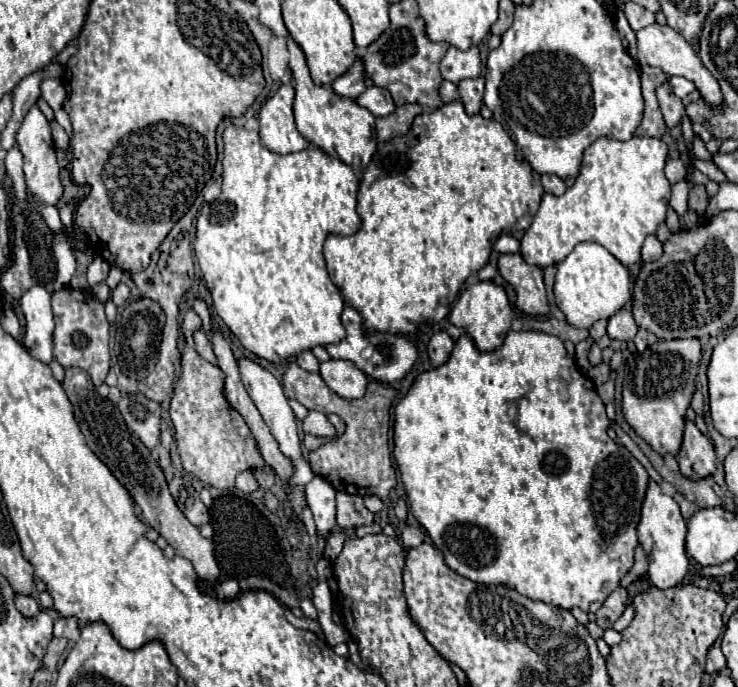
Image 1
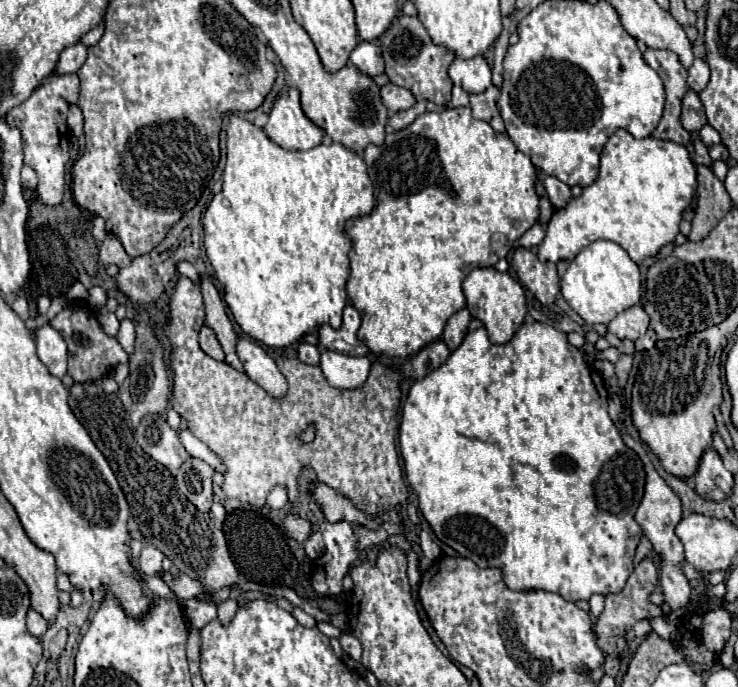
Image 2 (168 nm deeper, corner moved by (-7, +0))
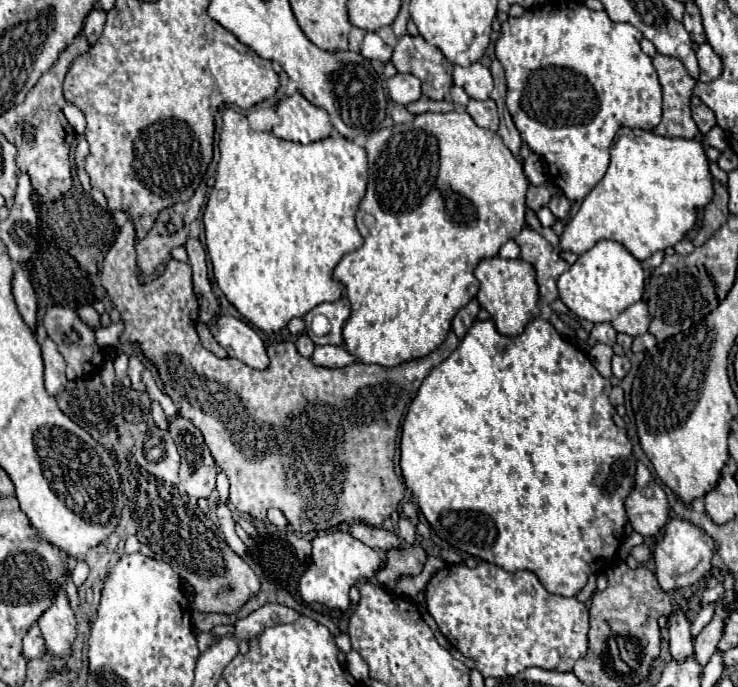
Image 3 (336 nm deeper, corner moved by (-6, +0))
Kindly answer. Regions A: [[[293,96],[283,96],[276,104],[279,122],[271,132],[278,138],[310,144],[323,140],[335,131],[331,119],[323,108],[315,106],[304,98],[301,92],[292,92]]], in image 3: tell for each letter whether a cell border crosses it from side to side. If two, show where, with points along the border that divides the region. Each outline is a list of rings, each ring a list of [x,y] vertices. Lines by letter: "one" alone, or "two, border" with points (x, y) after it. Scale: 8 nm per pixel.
A: one

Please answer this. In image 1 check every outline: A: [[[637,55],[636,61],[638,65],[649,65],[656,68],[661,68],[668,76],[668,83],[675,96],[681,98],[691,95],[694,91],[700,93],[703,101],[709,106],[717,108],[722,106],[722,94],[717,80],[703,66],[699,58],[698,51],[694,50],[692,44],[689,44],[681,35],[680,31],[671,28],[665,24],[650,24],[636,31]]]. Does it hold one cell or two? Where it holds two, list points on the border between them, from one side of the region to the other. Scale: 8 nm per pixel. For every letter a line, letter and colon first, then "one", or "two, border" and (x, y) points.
A: two, border (668, 77), (671, 75), (684, 76), (693, 82), (696, 90)

